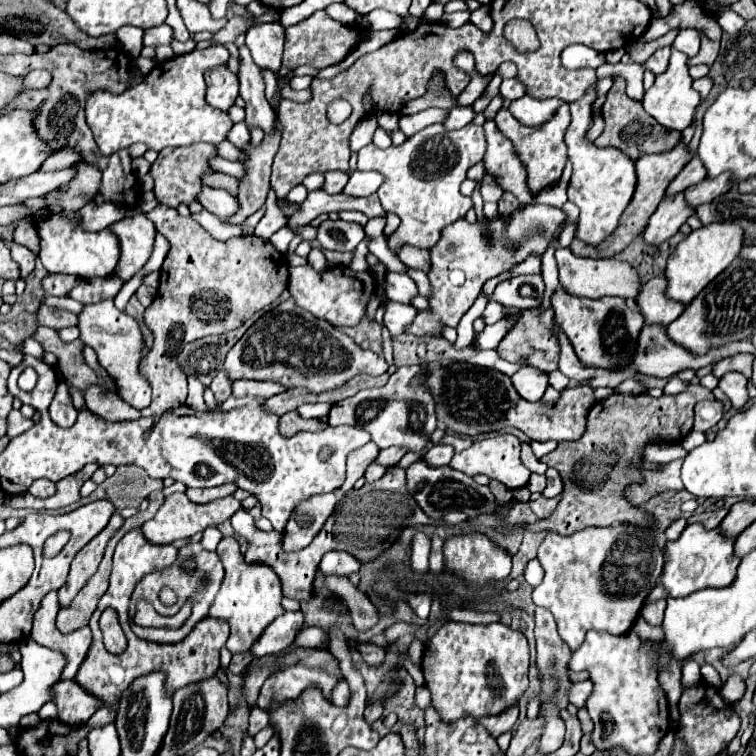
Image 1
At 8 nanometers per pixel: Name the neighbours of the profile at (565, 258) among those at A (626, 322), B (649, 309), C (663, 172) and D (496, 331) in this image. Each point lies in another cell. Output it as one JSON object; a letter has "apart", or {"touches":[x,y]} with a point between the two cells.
{"A":{"touches":[589,297]},"B":{"touches":[639,292]},"C":{"touches":[588,257]},"D":"apart"}

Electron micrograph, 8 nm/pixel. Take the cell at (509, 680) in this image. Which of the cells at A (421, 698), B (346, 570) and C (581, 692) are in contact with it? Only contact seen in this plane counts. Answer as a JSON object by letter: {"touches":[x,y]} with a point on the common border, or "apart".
{"A":{"touches":[429,692]},"B":"apart","C":"apart"}

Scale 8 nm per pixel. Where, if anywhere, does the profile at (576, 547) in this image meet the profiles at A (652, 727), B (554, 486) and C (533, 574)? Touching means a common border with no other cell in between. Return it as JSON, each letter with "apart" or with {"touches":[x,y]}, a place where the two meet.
{"A":{"touches":[599,630]},"B":"apart","C":{"touches":[542,569]}}

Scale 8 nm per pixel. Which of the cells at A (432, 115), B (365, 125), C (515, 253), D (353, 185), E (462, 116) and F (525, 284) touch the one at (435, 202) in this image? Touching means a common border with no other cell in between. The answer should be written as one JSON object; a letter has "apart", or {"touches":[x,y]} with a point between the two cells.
{"A":{"touches":[423,128]},"B":{"touches":[364,145]},"C":{"touches":[443,229]},"D":{"touches":[377,172]},"E":{"touches":[456,128]},"F":"apart"}

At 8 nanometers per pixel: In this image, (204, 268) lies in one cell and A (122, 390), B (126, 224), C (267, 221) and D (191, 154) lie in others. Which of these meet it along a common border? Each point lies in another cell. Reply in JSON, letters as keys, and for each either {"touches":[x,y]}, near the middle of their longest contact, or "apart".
{"A":{"touches":[147,380]},"B":{"touches":[151,222]},"C":{"touches":[261,237]},"D":{"touches":[167,204]}}

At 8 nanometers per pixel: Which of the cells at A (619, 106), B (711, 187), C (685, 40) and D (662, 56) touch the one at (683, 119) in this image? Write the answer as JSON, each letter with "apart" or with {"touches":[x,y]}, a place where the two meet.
{"A":{"touches":[656,120]},"B":"apart","C":{"touches":[681,51]},"D":{"touches":[668,62]}}

